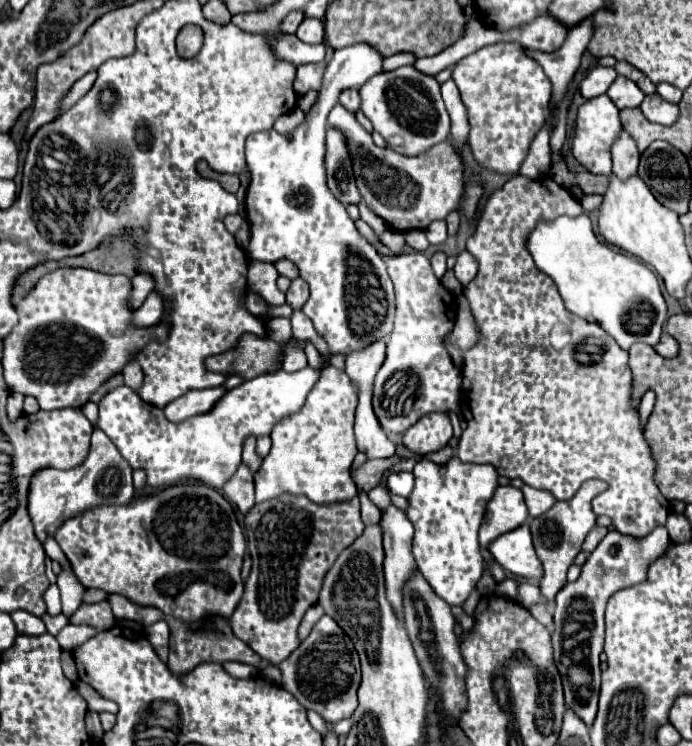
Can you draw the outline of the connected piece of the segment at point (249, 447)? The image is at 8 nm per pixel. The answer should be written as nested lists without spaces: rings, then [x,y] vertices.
[[[254,436],[246,438],[244,450],[242,450],[242,460],[244,460],[244,464],[246,464],[252,472],[258,472],[258,468],[260,468],[260,464],[262,464],[264,458],[262,458],[258,452],[254,452],[254,444],[256,444],[256,438],[254,438]]]

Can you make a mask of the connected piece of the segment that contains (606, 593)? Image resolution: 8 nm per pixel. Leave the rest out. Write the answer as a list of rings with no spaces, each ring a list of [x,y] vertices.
[[[658,526],[652,534],[644,538],[624,536],[612,530],[596,546],[582,566],[578,580],[568,582],[556,596],[554,610],[554,660],[562,676],[566,706],[572,708],[588,726],[592,726],[598,710],[600,692],[600,652],[604,644],[604,608],[608,598],[628,586],[646,582],[648,568],[652,560],[664,556],[670,546],[670,536],[664,526]]]

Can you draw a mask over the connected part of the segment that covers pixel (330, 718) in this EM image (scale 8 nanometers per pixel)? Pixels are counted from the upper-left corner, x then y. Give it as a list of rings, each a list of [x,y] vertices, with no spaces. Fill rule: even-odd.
[[[322,616],[300,648],[296,648],[278,668],[282,670],[282,688],[306,710],[318,712],[330,724],[354,714],[356,690],[360,686],[360,660],[352,640],[330,616]]]

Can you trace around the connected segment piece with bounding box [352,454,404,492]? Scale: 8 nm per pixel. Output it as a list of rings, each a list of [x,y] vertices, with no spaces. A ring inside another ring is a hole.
[[[394,454],[394,456],[386,458],[386,460],[368,460],[362,468],[358,468],[352,474],[352,478],[354,478],[358,488],[364,488],[368,492],[370,488],[374,488],[378,484],[378,480],[380,480],[380,476],[384,476],[384,472],[390,472],[402,460],[404,458],[398,456],[398,454]]]

